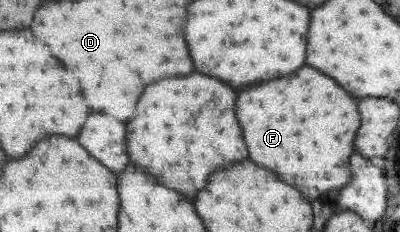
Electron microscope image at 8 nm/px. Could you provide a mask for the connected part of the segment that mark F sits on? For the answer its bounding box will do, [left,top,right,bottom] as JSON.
[236,66,360,202]

